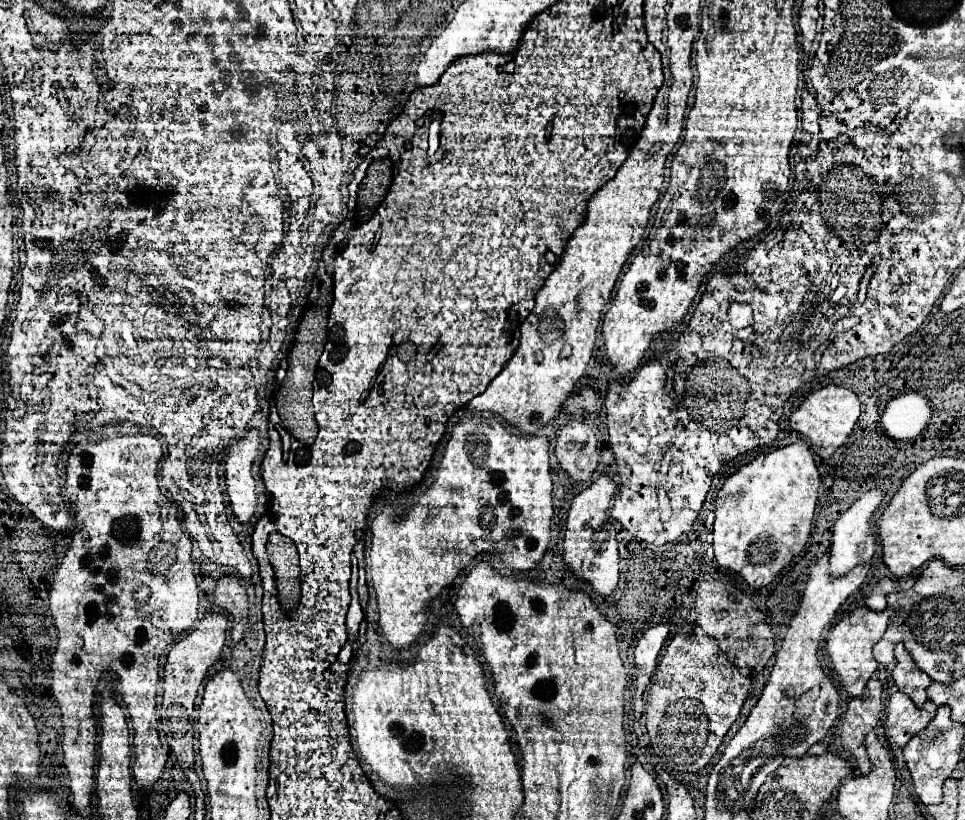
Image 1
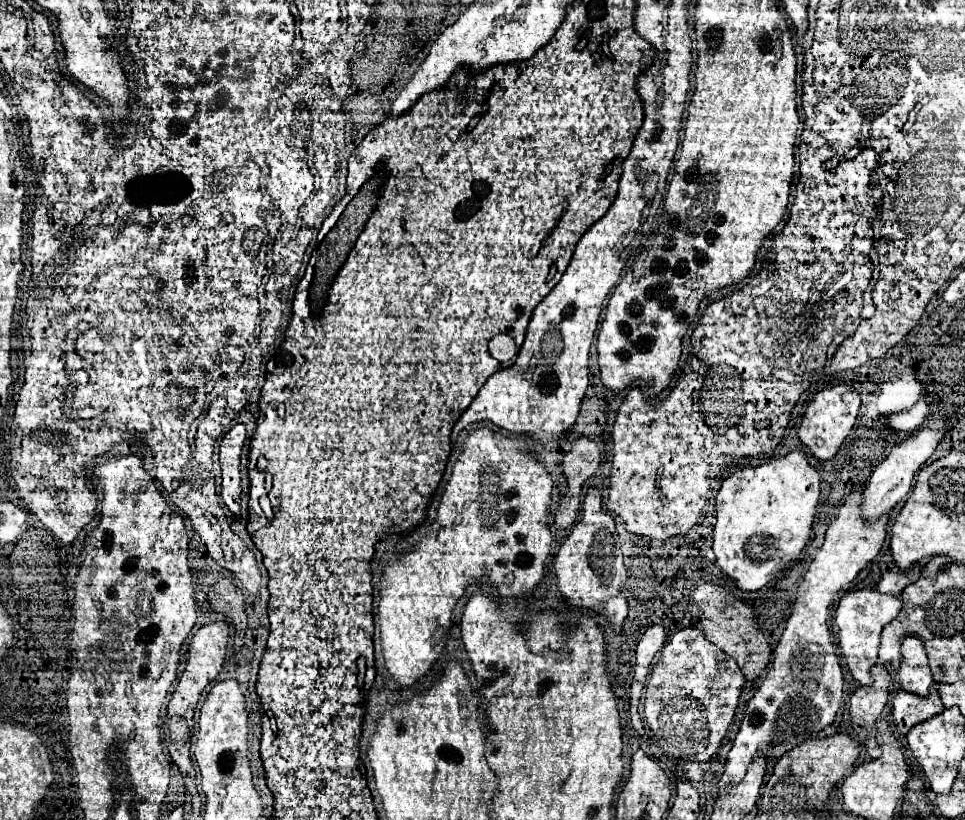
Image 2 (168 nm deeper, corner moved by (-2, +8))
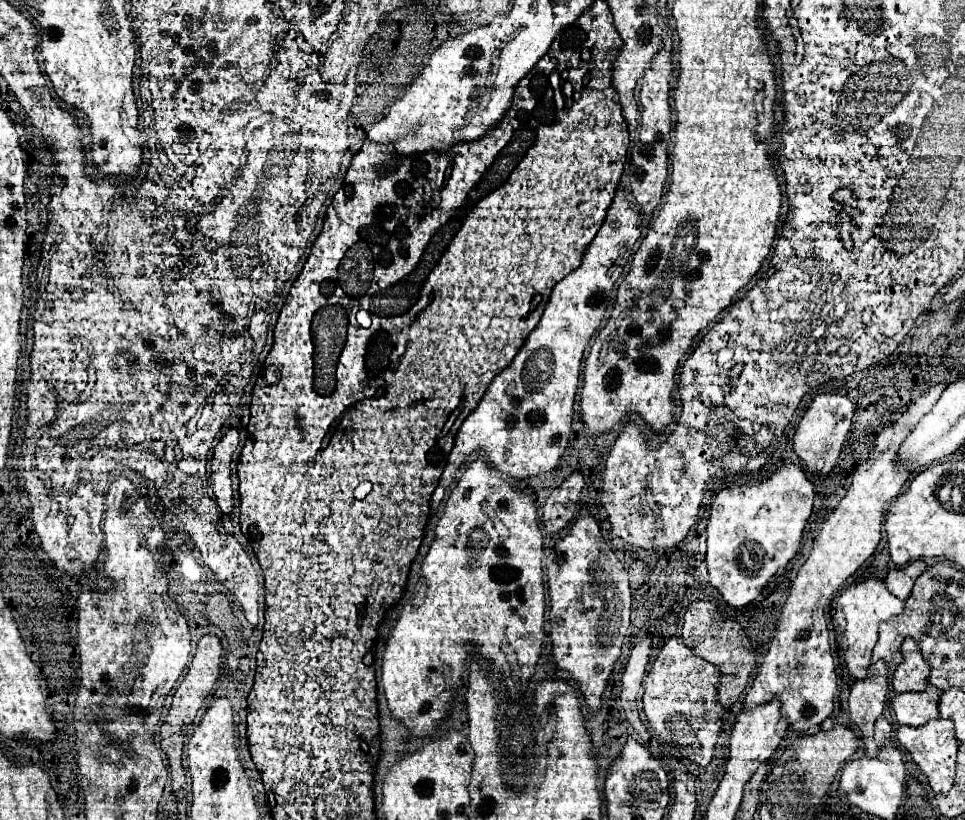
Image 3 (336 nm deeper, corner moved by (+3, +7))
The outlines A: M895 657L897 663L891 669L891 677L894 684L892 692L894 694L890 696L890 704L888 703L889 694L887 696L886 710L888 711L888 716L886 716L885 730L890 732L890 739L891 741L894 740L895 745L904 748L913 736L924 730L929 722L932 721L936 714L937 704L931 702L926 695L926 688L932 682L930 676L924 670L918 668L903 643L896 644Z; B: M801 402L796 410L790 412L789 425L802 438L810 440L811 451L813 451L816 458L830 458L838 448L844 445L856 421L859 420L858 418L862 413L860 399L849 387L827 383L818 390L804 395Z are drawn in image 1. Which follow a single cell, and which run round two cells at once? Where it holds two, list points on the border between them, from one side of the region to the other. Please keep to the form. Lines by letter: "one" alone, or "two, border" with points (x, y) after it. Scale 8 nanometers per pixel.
A: two, border (894, 690), (905, 693), (917, 706), (922, 705), (929, 699)
B: one

